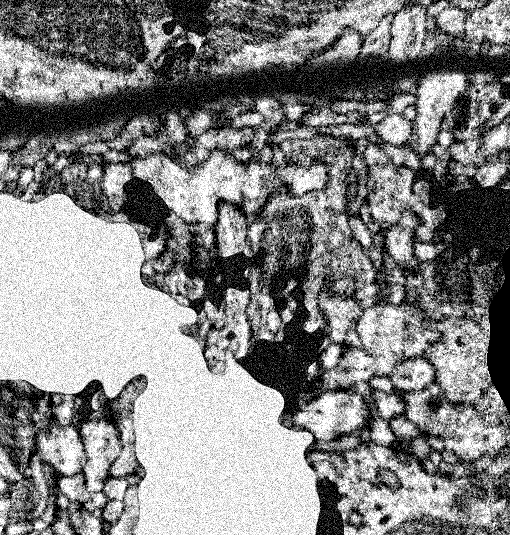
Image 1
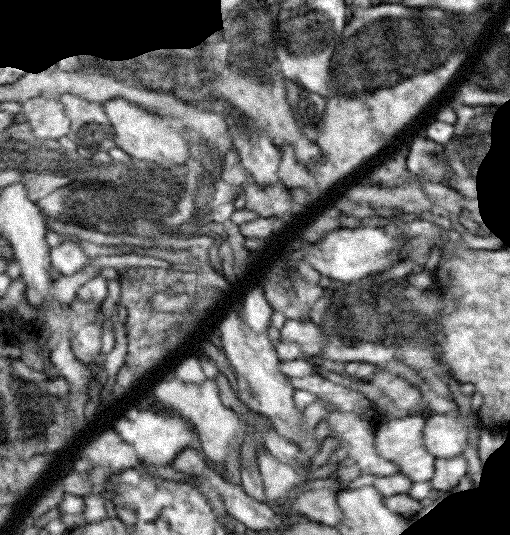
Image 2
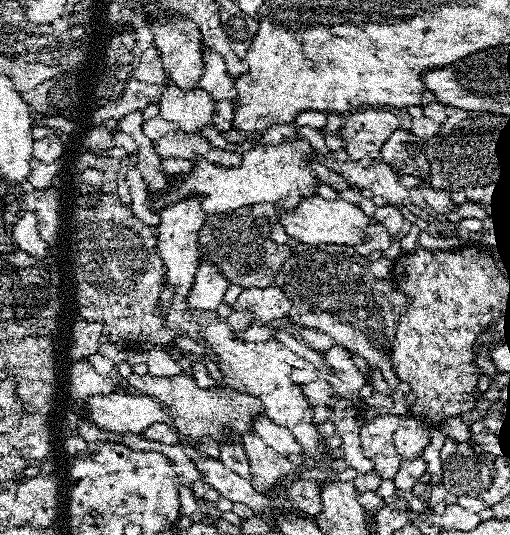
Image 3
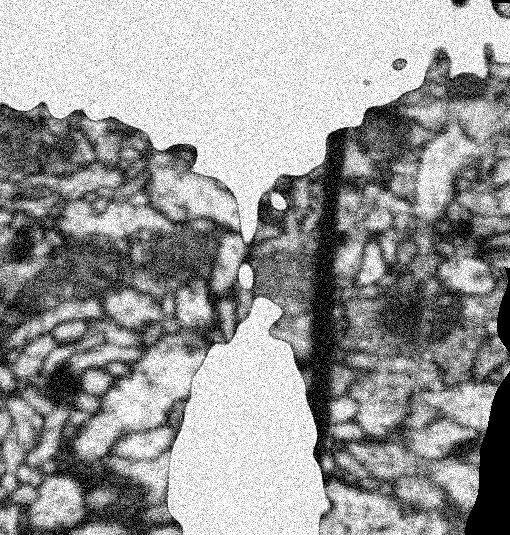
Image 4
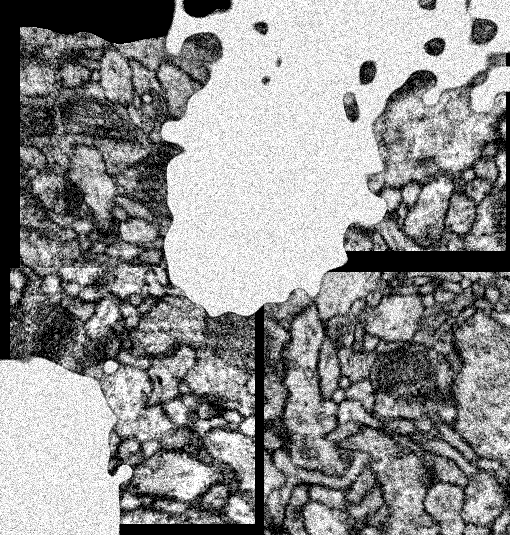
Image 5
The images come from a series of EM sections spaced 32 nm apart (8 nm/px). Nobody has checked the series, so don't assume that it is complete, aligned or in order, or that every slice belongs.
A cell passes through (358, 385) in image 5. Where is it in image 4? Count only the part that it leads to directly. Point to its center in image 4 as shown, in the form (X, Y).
(130, 308)

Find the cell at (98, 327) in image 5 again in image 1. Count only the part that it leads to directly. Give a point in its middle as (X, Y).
(398, 244)

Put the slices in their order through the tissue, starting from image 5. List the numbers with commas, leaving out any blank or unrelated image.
5, 1, 2, 3, 4

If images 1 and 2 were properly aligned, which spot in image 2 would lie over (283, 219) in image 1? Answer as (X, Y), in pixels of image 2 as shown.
(207, 293)

